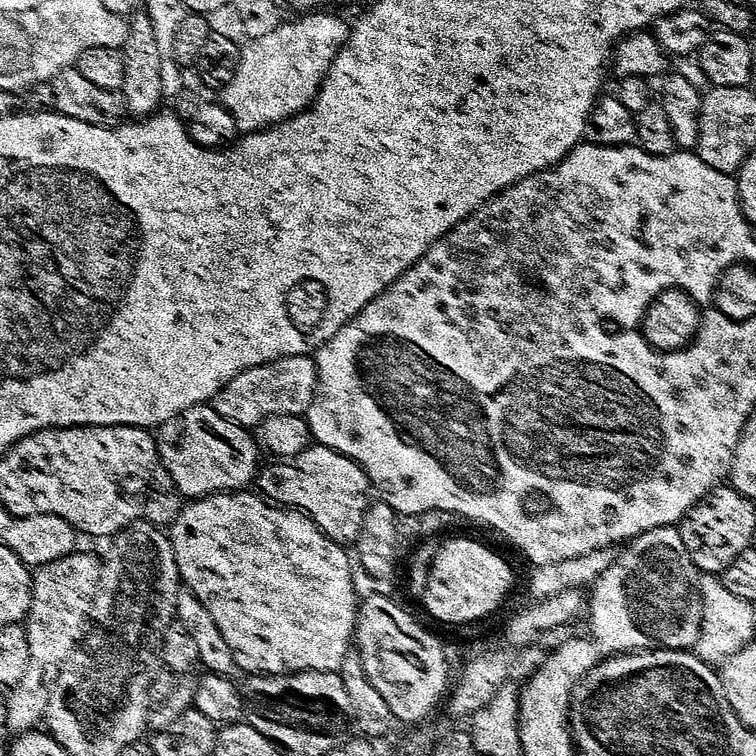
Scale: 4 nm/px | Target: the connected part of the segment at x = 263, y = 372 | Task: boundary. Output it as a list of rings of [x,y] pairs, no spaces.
[[[287,356],[262,366],[254,366],[238,378],[231,380],[215,398],[210,407],[222,418],[234,422],[243,428],[254,430],[266,418],[274,418],[274,414],[294,414],[307,417],[310,406],[314,406],[314,398],[318,390],[318,370],[312,356]]]

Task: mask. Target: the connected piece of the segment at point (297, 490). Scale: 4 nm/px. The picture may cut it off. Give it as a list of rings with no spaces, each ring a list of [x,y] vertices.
[[[319,446],[307,448],[293,460],[281,460],[269,465],[259,473],[259,495],[277,506],[306,513],[335,544],[355,545],[364,528],[364,519],[368,517],[368,492],[373,491],[372,481],[362,466],[334,450]]]

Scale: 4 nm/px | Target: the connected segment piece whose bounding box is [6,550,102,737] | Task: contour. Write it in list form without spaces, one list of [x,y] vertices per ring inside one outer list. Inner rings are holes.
[[[83,550],[58,562],[43,564],[35,569],[32,577],[32,608],[26,617],[26,627],[30,638],[30,666],[26,666],[26,678],[20,685],[7,693],[8,701],[8,731],[13,737],[21,736],[23,732],[35,732],[38,726],[45,723],[52,687],[58,682],[66,662],[78,651],[85,635],[83,624],[90,620],[90,606],[96,603],[96,594],[100,590],[102,579],[102,560],[96,556],[87,556]]]

